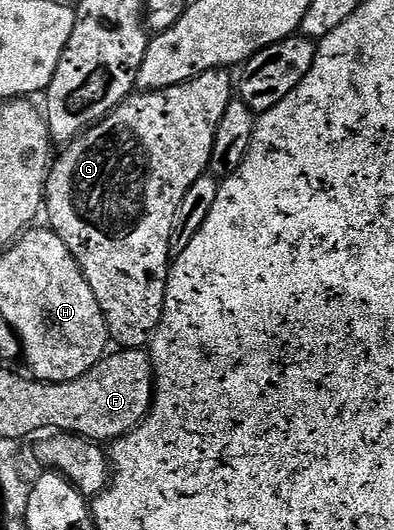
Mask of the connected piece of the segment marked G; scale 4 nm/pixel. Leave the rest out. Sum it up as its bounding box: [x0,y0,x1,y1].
[45,69,233,349]

